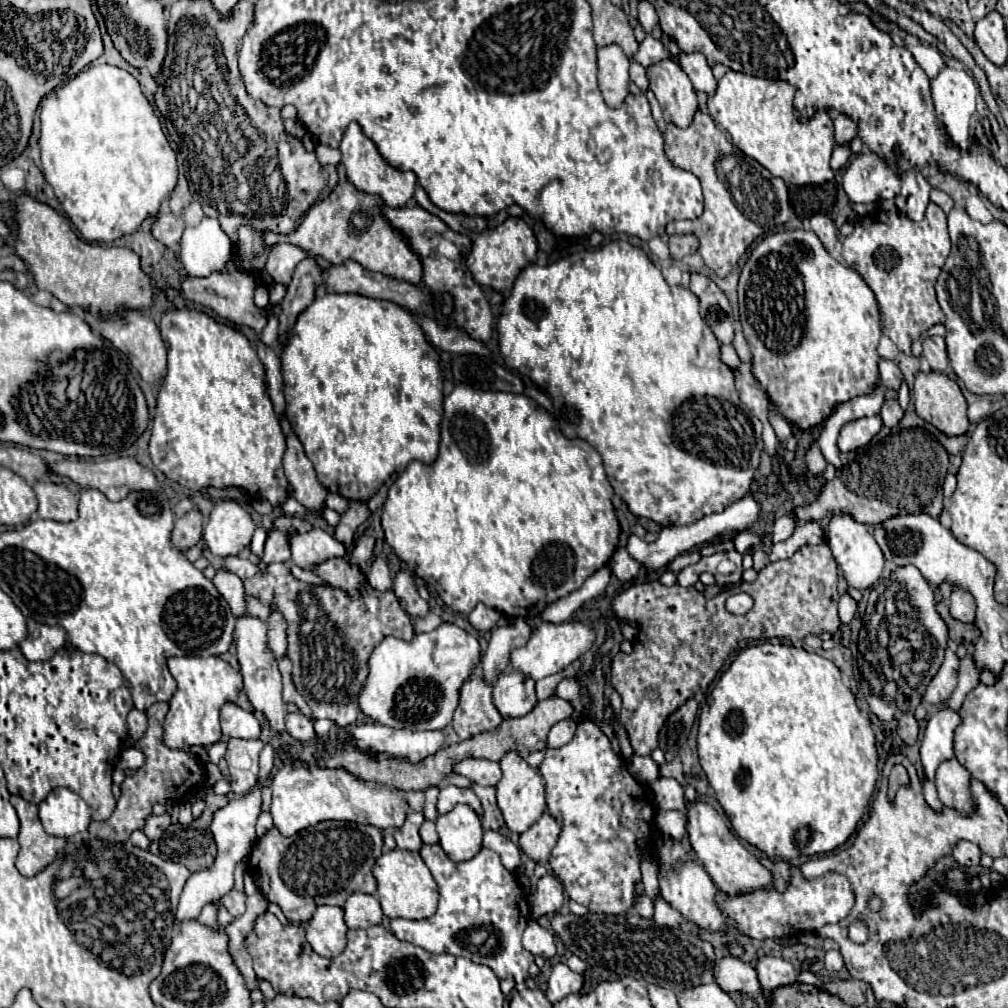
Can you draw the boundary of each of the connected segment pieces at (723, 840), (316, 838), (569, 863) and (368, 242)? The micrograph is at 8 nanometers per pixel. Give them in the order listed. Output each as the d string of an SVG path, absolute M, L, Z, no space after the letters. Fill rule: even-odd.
M696 802L688 808L686 816L688 816L688 838L692 844L692 850L694 850L696 858L704 864L704 870L710 874L710 878L722 892L726 892L730 896L738 896L738 894L748 894L754 890L764 890L774 884L772 872L768 868L764 868L756 860L756 856L750 854L738 842L738 838L727 826L724 816L718 814L710 804Z
M326 820L294 838L284 838L272 828L252 846L248 870L268 902L276 902L290 922L302 924L320 904L342 906L354 892L374 894L372 866L382 856L382 844L382 830L372 824Z
M584 720L578 724L574 738L562 748L546 748L544 760L538 766L538 772L546 780L548 794L548 814L562 824L562 832L558 842L550 854L550 868L556 878L562 882L566 894L578 904L586 906L590 912L604 914L624 914L630 912L636 900L636 884L642 880L640 864L644 856L656 856L656 840L660 832L654 824L656 802L652 800L650 788L642 786L626 766L626 760L616 754L610 746L610 740L598 730L592 720ZM640 838L646 838L646 850L638 846Z
M338 164L338 172L342 176L342 182L334 188L334 192L320 202L318 206L312 206L308 214L304 216L302 224L290 232L290 234L272 234L268 232L262 236L264 248L270 250L276 244L288 242L294 246L300 246L312 256L320 256L326 262L344 262L344 260L356 260L364 270L380 272L396 280L404 280L410 284L418 284L422 280L422 264L418 256L410 250L408 242L386 222L382 214L382 200L364 192L358 192L344 176L344 166Z

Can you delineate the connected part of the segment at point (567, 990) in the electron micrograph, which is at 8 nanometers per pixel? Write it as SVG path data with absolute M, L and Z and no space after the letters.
M558 962L554 964L552 968L552 974L550 974L550 980L548 980L548 990L546 990L546 996L548 1000L554 1004L570 994L576 994L582 990L582 974L576 974L572 972L566 964Z

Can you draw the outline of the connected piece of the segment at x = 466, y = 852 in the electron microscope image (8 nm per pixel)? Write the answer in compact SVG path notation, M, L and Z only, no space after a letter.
M458 804L448 814L438 816L436 830L440 846L454 862L470 860L482 848L482 824L480 816L466 804Z

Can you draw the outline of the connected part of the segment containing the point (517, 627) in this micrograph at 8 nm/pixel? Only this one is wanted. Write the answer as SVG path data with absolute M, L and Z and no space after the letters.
M524 618L516 620L514 626L504 624L492 630L490 642L486 648L486 654L482 656L482 668L484 668L484 682L492 686L496 678L502 674L500 670L510 668L510 652L514 648L520 648L528 642L534 628L526 624Z

